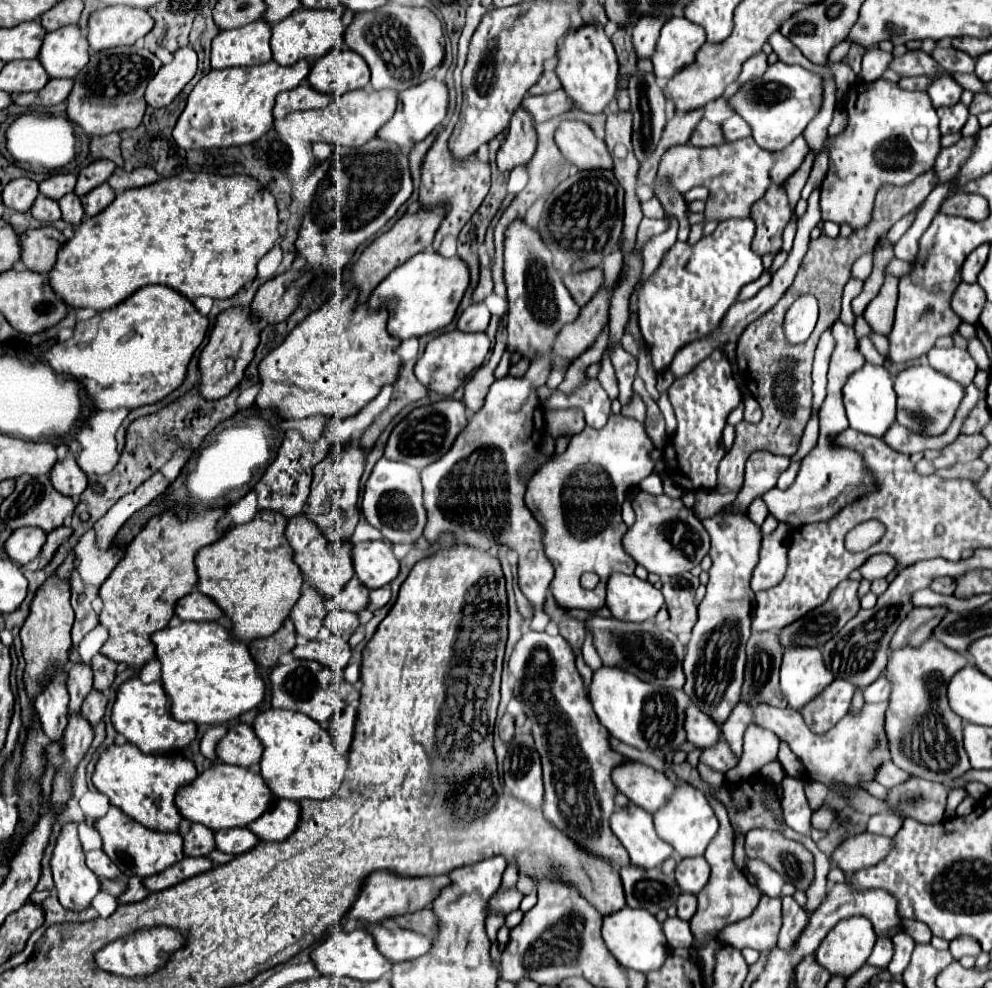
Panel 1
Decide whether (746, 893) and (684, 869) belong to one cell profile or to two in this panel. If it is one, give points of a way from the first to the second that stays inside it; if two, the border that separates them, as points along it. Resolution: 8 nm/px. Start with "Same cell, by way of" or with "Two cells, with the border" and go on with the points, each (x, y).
Two cells, with the border (697, 895), (708, 885), (708, 880), (710, 879), (711, 874), (710, 865), (708, 864), (708, 862), (706, 862), (706, 859), (703, 856)

